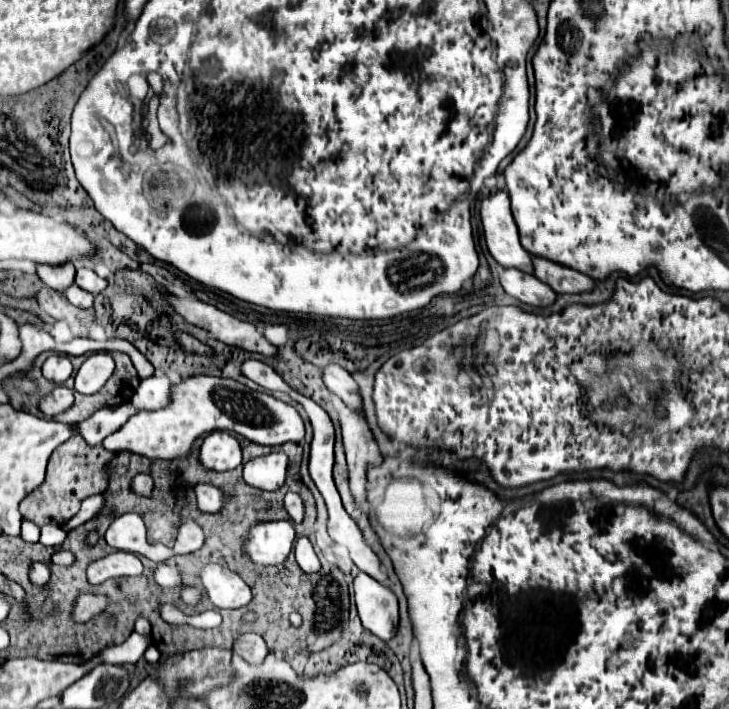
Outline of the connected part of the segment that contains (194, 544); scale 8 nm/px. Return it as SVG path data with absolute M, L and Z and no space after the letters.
M182 520L180 522L180 528L178 528L178 538L176 538L176 544L174 544L174 552L176 554L188 554L188 552L194 552L202 546L204 542L204 536L202 536L202 528L192 522L192 520Z

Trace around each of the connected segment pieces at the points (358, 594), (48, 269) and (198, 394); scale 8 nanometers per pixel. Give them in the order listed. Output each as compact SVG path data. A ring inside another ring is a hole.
M360 572L354 578L354 600L358 602L358 614L366 630L384 642L394 638L398 626L398 600L390 588Z
M70 262L68 264L62 264L62 266L40 264L38 266L38 276L40 276L40 280L46 286L62 292L62 290L66 290L68 286L74 284L74 266Z
M206 374L188 376L180 384L174 384L174 394L170 394L170 398L170 406L164 406L162 410L140 410L138 414L132 414L118 432L102 442L102 446L112 452L128 450L148 458L174 460L188 454L198 436L214 430L232 430L262 446L300 442L306 434L304 420L294 406L270 394L250 390L236 380Z

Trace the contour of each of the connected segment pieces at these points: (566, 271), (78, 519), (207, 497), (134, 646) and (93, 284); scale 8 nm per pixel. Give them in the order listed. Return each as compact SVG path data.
M534 256L532 260L534 260L534 276L546 282L558 294L582 294L594 290L594 280L586 274L580 274L572 268L560 266L544 258Z
M90 496L90 498L86 498L84 502L82 502L82 508L80 508L80 512L74 516L74 518L70 518L70 522L66 522L66 526L62 526L62 530L72 530L72 528L76 528L76 526L80 526L80 524L84 524L84 522L88 522L90 518L94 518L100 510L104 508L104 498L102 496Z
M199 483L194 488L196 498L198 498L198 508L202 512L218 512L222 508L222 502L224 502L224 494L222 490L218 490L216 486L212 484Z
M132 632L128 640L124 640L122 644L106 646L104 650L100 650L98 656L108 664L136 664L142 658L146 646L146 640L140 634Z
M80 268L76 270L76 284L86 290L86 292L92 292L92 294L100 294L104 288L106 288L106 280L100 278L94 270L90 268Z

